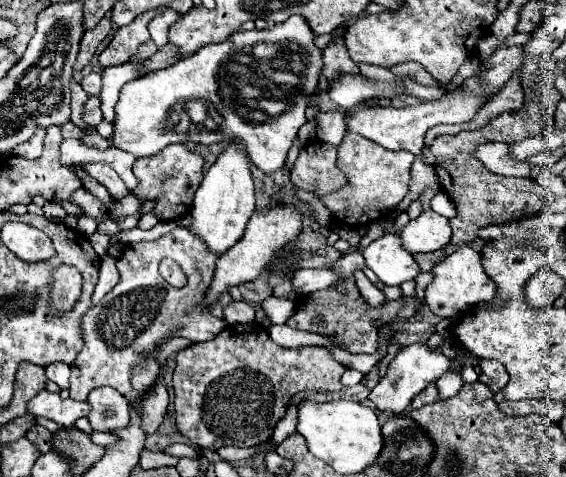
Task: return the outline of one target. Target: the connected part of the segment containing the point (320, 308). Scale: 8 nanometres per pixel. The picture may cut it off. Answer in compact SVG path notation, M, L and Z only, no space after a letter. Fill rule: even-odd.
M348 253L346 257L338 259L332 265L332 271L340 275L340 281L336 285L330 285L328 289L322 289L308 297L302 297L296 303L296 311L286 321L286 325L294 327L294 329L304 329L304 331L316 329L316 333L332 337L334 343L338 343L342 349L346 349L350 353L376 353L376 333L378 333L376 321L392 321L398 315L398 311L404 307L404 303L408 303L408 299L412 299L416 295L416 281L402 285L404 295L400 299L386 301L382 307L370 307L368 301L360 295L360 291L356 287L356 279L354 279L356 269L364 269L364 259L360 253ZM314 315L322 315L326 323L314 325L312 323Z

